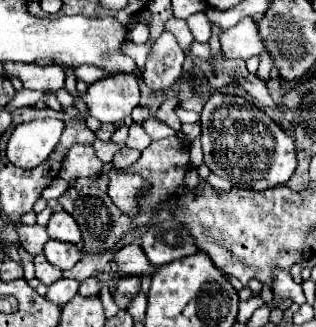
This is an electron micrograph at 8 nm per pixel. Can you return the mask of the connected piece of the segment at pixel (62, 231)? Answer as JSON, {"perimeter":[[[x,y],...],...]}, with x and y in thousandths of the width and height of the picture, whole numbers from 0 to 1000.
{"perimeter":[[[187,642],[168,648],[155,685],[149,685],[149,709],[168,734],[193,734],[193,740],[225,740],[225,746],[250,746],[256,740],[256,709],[250,691],[237,685],[237,673],[225,667],[225,654]]]}

